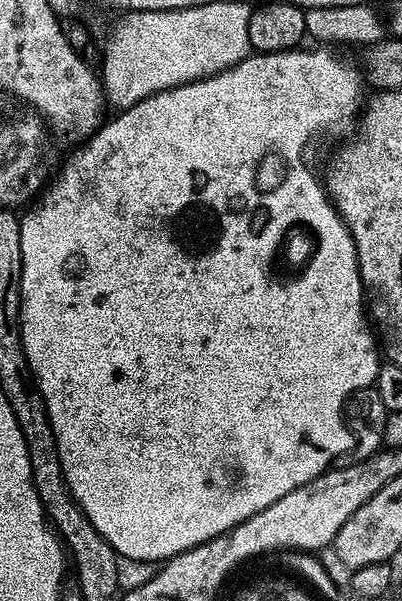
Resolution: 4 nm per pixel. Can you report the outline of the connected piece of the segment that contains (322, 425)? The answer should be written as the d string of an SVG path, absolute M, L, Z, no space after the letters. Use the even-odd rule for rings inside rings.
M307 47L290 49L284 53L255 53L247 56L241 63L233 68L221 71L212 77L202 77L199 81L190 81L187 85L178 85L172 89L166 89L147 97L144 101L138 101L133 107L124 109L114 114L115 118L104 120L103 124L82 142L83 145L63 165L63 170L55 177L51 186L42 190L41 196L30 206L27 214L22 214L19 230L21 231L21 291L19 292L20 307L20 337L24 347L25 359L31 368L35 386L44 399L44 405L48 411L49 423L52 425L53 435L56 436L57 451L60 453L61 467L64 471L64 481L73 499L89 515L89 523L105 535L105 539L120 558L131 561L155 561L162 563L170 561L178 553L189 551L201 543L211 541L214 537L220 537L222 533L228 533L233 527L237 527L245 519L257 515L257 511L265 511L281 495L289 495L289 491L297 491L305 483L317 479L321 474L327 472L353 447L355 435L351 432L345 420L345 406L351 394L358 389L372 388L378 382L381 368L381 349L377 344L376 334L369 324L368 314L365 312L365 290L361 271L357 263L357 247L349 227L341 219L341 215L335 209L335 204L328 197L322 180L315 178L313 170L307 166L303 158L303 152L307 144L314 137L343 137L351 128L356 128L361 117L361 110L365 105L363 97L363 85L365 77L355 65L342 61L335 53L330 53L327 47L315 47L317 49L310 53ZM295 221L307 221L307 225L315 225L315 233L319 233L319 253L315 253L315 261L311 261L311 269L303 273L303 277L295 277L295 281L287 281L287 285L279 285L275 277L267 277L267 265L271 265L271 249L275 249L275 241L279 241L279 233L287 229L287 225L295 225Z

